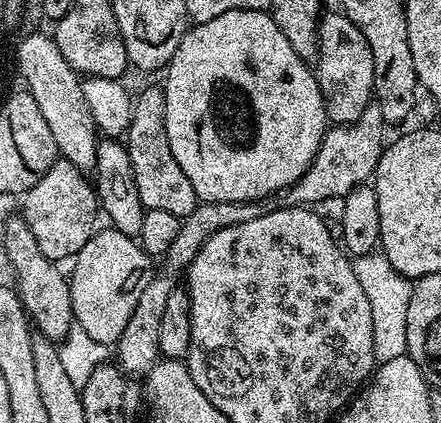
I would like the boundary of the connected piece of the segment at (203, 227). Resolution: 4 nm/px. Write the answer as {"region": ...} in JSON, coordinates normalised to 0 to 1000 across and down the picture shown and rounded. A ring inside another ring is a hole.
{"region":[[[844,239],[828,265],[796,298],[746,298],[735,312],[721,362],[689,416],[662,442],[651,442],[639,459],[619,461],[615,470],[587,470],[574,480],[558,475],[476,475],[447,478],[440,504],[431,504],[408,522],[404,560],[385,577],[385,589],[367,605],[372,650],[347,648],[345,660],[322,683],[322,702],[313,702],[313,721],[304,721],[304,740],[295,740],[295,759],[286,759],[286,778],[277,778],[277,797],[259,813],[259,849],[274,877],[299,891],[333,889],[336,875],[365,846],[358,825],[358,775],[367,771],[367,730],[376,721],[385,693],[401,686],[397,650],[415,643],[449,608],[458,579],[490,546],[512,541],[522,532],[558,532],[558,522],[576,522],[576,513],[594,513],[603,504],[646,489],[698,489],[721,475],[739,475],[739,466],[780,466],[805,447],[823,442],[850,416],[853,392],[875,345],[871,329],[875,293],[866,277],[859,243]]]}

